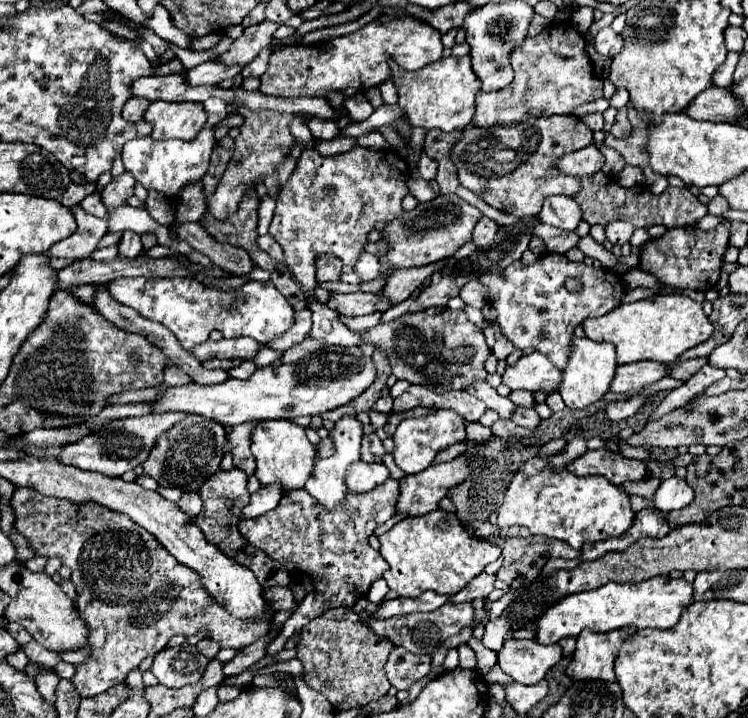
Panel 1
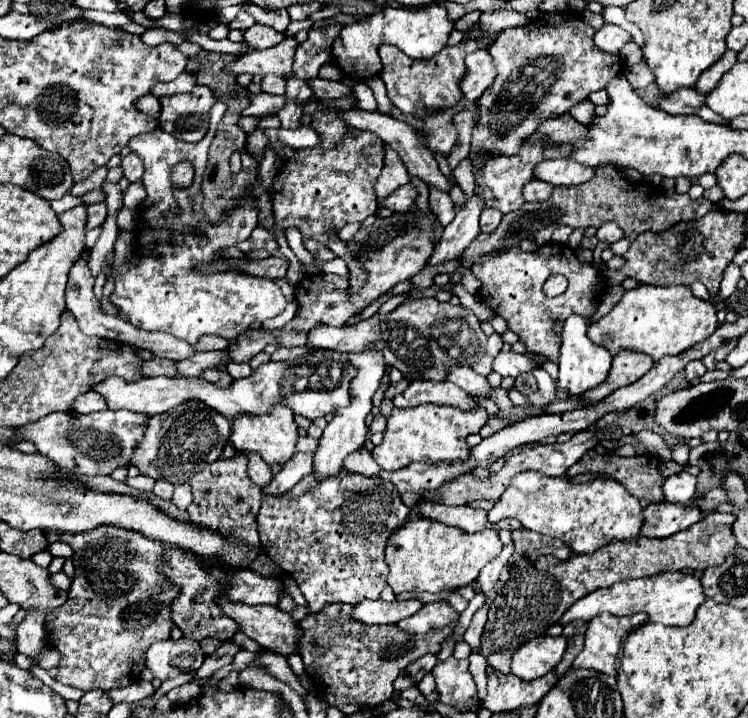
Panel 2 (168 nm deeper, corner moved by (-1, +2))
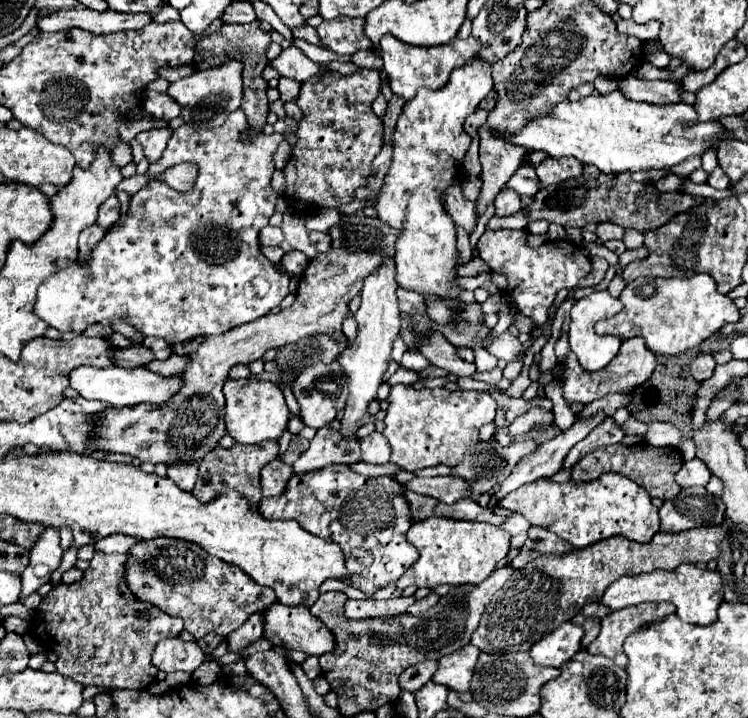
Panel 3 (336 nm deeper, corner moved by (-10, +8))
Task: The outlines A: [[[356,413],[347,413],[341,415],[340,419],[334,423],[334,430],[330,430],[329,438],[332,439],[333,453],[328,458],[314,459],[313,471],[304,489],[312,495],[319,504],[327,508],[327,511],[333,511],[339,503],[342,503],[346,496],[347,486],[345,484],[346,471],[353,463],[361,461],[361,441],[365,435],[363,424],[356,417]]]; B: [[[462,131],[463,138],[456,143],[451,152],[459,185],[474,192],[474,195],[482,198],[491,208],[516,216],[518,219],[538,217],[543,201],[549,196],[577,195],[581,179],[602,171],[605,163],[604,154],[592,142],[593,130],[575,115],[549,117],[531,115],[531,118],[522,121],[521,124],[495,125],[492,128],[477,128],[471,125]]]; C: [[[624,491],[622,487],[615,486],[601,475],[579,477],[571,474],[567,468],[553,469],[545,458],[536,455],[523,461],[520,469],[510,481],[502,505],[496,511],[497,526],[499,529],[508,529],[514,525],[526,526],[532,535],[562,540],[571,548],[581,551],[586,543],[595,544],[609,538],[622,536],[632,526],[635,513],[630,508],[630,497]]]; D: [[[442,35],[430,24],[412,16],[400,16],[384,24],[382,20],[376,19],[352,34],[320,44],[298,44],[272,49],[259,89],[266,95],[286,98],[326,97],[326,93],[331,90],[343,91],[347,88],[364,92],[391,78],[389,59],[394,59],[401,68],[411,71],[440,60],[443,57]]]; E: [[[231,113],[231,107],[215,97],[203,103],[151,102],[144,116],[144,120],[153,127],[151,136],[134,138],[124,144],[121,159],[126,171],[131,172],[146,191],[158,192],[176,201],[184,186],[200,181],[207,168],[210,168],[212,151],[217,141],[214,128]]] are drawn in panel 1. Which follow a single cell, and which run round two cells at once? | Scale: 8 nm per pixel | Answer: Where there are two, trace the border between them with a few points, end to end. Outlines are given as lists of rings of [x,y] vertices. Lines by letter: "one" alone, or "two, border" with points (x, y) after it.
A: one
B: two, border (592, 143), (569, 151), (556, 163), (559, 171), (577, 175), (580, 179)
C: one
D: one
E: two, border (203, 103), (206, 118), (201, 129), (192, 139), (154, 139), (150, 136)

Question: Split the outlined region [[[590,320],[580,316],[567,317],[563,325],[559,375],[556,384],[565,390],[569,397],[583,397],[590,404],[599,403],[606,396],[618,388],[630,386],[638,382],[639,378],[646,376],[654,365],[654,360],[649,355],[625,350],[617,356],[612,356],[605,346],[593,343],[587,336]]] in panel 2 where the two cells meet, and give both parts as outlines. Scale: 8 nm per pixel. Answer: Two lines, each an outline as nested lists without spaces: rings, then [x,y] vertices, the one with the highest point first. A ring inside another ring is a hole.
[[[572,315],[567,317],[563,325],[560,357],[559,357],[559,375],[556,384],[561,390],[565,390],[569,397],[582,397],[585,393],[595,389],[595,386],[605,381],[607,374],[610,374],[610,368],[614,356],[599,344],[593,343],[587,336],[590,320],[580,316]]]
[[[629,350],[622,351],[622,353],[614,356],[610,374],[607,374],[605,381],[582,397],[590,404],[599,403],[600,400],[603,400],[618,388],[638,382],[639,378],[646,376],[653,365],[654,360],[649,355]]]

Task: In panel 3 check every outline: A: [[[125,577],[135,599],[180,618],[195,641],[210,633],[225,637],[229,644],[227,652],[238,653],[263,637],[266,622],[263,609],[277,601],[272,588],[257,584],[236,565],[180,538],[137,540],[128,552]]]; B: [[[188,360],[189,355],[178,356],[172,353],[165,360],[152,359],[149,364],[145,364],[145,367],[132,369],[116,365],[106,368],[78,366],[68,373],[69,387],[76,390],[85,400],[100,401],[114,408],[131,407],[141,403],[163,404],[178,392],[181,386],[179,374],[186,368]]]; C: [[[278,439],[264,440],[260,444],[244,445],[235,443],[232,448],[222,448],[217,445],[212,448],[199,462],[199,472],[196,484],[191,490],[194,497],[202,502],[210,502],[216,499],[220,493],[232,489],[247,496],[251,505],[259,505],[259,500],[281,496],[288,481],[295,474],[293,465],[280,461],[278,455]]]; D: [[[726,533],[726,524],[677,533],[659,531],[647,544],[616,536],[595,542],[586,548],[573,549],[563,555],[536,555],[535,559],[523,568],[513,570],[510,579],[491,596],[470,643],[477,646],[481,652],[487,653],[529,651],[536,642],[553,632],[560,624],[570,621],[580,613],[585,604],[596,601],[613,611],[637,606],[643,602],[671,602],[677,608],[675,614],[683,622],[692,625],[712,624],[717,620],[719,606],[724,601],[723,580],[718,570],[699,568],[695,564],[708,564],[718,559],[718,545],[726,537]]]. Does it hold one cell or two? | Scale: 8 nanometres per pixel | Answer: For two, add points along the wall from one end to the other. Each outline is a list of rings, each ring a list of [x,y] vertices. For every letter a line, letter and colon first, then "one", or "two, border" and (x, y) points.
A: two, border (262, 611), (253, 612), (241, 626), (225, 637)
B: two, border (144, 367), (164, 376), (178, 375)
C: two, border (278, 458), (272, 459), (260, 471), (259, 484), (262, 496)
D: two, border (694, 565), (684, 562), (670, 570), (658, 568), (626, 574), (616, 579), (599, 601)

